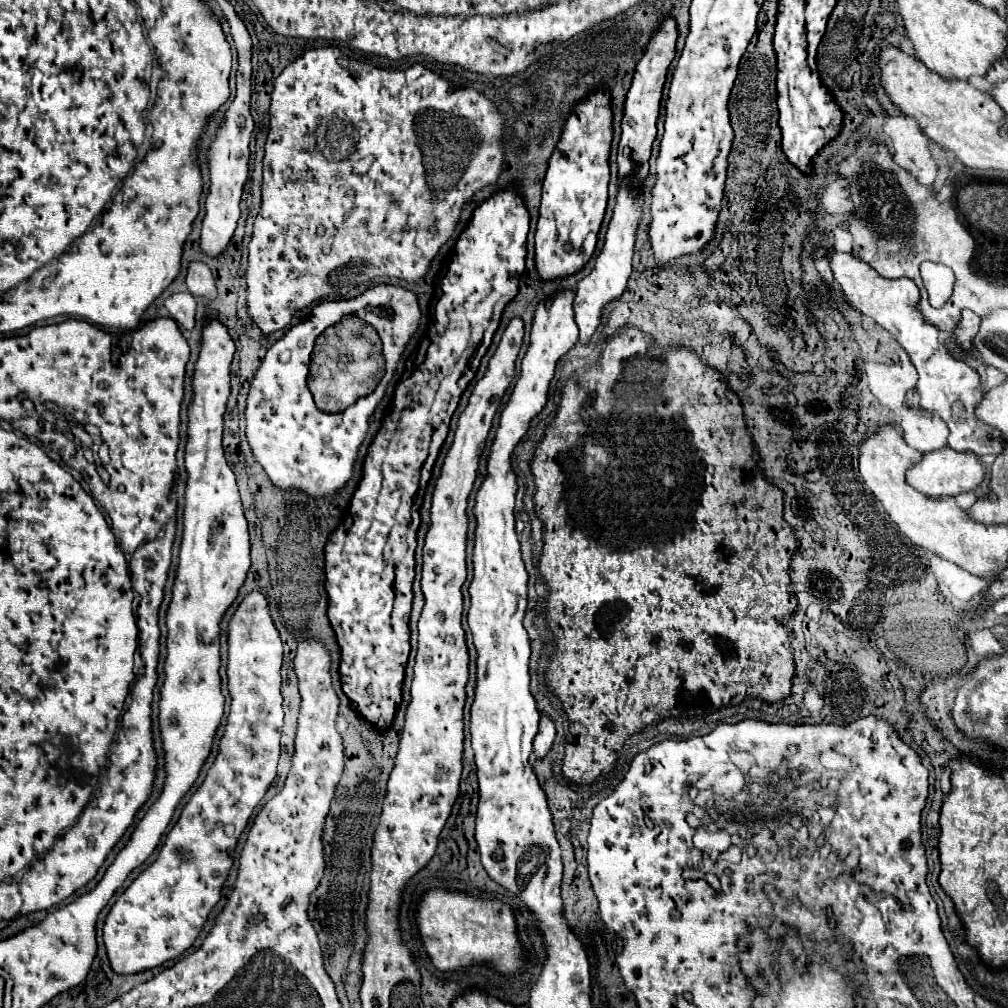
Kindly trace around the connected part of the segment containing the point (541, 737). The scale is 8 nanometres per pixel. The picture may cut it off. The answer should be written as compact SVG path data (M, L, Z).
M540 712L538 734L534 738L534 754L536 754L536 758L544 758L550 752L554 738L556 738L556 726L554 726L552 718L546 716L544 712Z

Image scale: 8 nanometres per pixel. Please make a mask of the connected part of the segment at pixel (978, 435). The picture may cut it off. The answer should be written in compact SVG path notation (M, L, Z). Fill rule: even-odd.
M830 252L828 254L830 268L834 272L834 280L840 284L846 300L858 310L872 318L878 326L894 334L898 344L906 350L912 364L916 366L920 378L916 390L920 394L920 408L930 414L938 414L950 430L948 446L958 452L974 452L976 456L984 454L1000 454L1004 450L1004 436L1000 430L980 422L976 418L976 406L984 392L980 390L980 374L970 368L966 362L954 358L948 346L940 340L936 326L932 326L924 316L920 316L918 302L920 302L920 288L910 278L888 280L876 274L870 266L862 260L854 258L852 254Z

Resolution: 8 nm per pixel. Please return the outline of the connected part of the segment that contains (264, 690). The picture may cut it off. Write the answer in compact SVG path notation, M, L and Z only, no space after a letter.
M250 592L234 612L228 628L228 690L232 696L232 706L226 732L220 740L220 754L216 756L216 762L208 772L204 784L184 806L182 816L170 830L158 860L126 888L126 892L116 900L106 918L104 944L108 950L110 966L116 974L136 974L142 970L150 970L178 958L194 944L212 908L222 898L222 886L234 862L230 852L234 852L238 838L248 824L248 818L276 778L276 766L280 758L280 730L284 718L280 694L282 642L270 618L266 598L260 592Z

